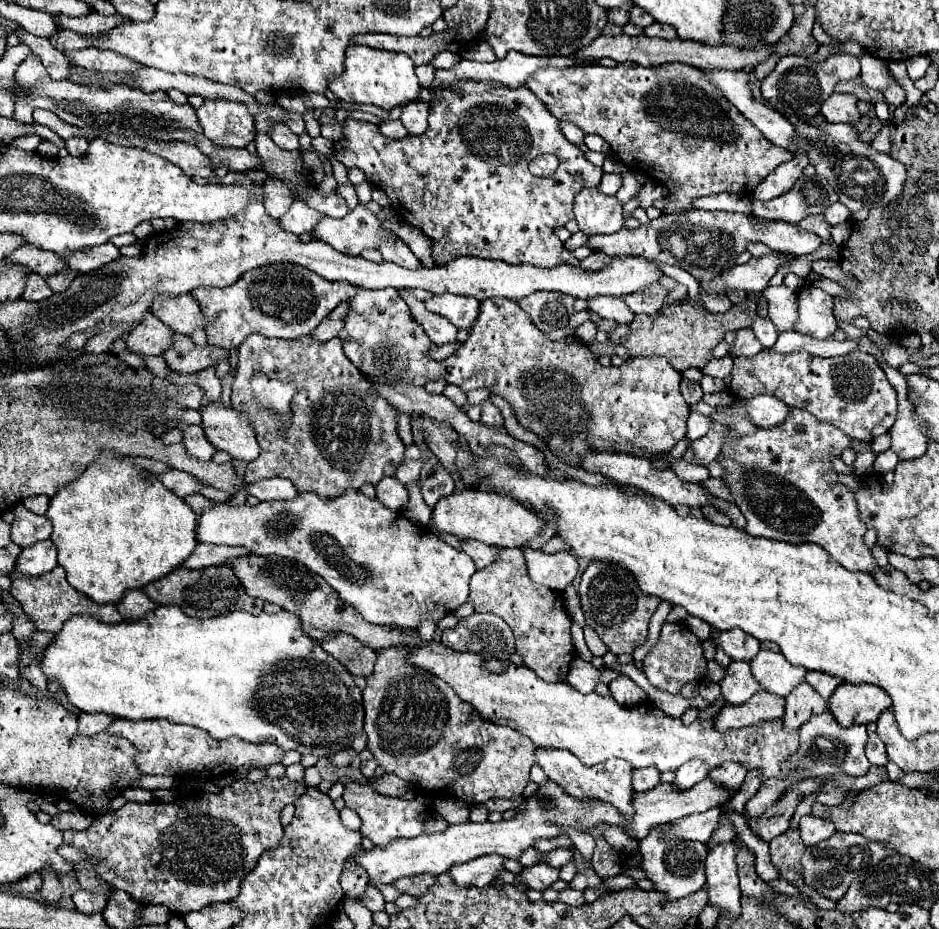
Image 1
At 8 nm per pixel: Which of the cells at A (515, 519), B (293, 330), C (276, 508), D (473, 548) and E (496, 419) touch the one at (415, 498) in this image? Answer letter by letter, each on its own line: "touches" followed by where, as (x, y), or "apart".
A: touches (431, 515)
B: apart
C: touches (412, 521)
D: apart
E: apart

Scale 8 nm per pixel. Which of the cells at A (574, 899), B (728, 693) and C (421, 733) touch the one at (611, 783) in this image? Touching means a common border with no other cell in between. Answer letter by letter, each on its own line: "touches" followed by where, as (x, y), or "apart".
A: apart
B: apart
C: touches (535, 755)

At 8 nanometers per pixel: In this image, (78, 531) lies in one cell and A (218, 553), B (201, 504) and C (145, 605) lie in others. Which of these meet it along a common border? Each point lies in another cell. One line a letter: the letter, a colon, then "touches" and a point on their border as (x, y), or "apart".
A: touches (190, 554)
B: touches (191, 508)
C: touches (127, 592)

